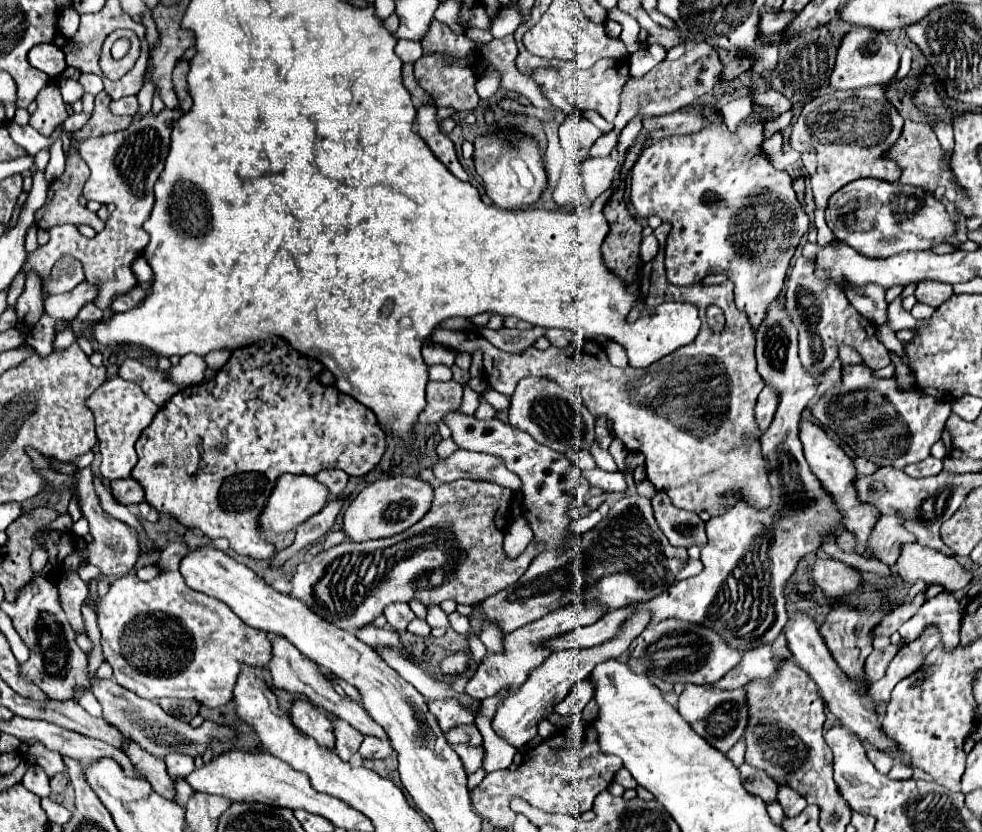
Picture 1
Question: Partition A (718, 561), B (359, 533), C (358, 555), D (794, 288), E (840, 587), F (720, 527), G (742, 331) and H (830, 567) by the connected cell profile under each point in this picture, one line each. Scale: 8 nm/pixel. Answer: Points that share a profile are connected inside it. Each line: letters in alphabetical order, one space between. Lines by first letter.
A F
B
C
D
E H
G

